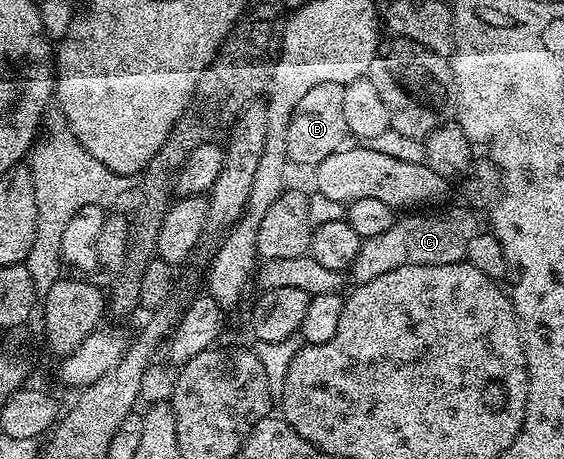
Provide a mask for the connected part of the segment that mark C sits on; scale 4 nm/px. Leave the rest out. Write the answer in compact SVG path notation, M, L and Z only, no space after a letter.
M451 207L448 211L431 209L427 211L428 215L407 213L403 215L404 219L403 216L396 218L395 224L386 233L364 239L349 272L350 282L352 279L355 285L368 283L381 277L381 273L389 273L389 269L401 269L401 265L449 265L464 262L469 241L473 241L477 226L476 212L463 207Z

